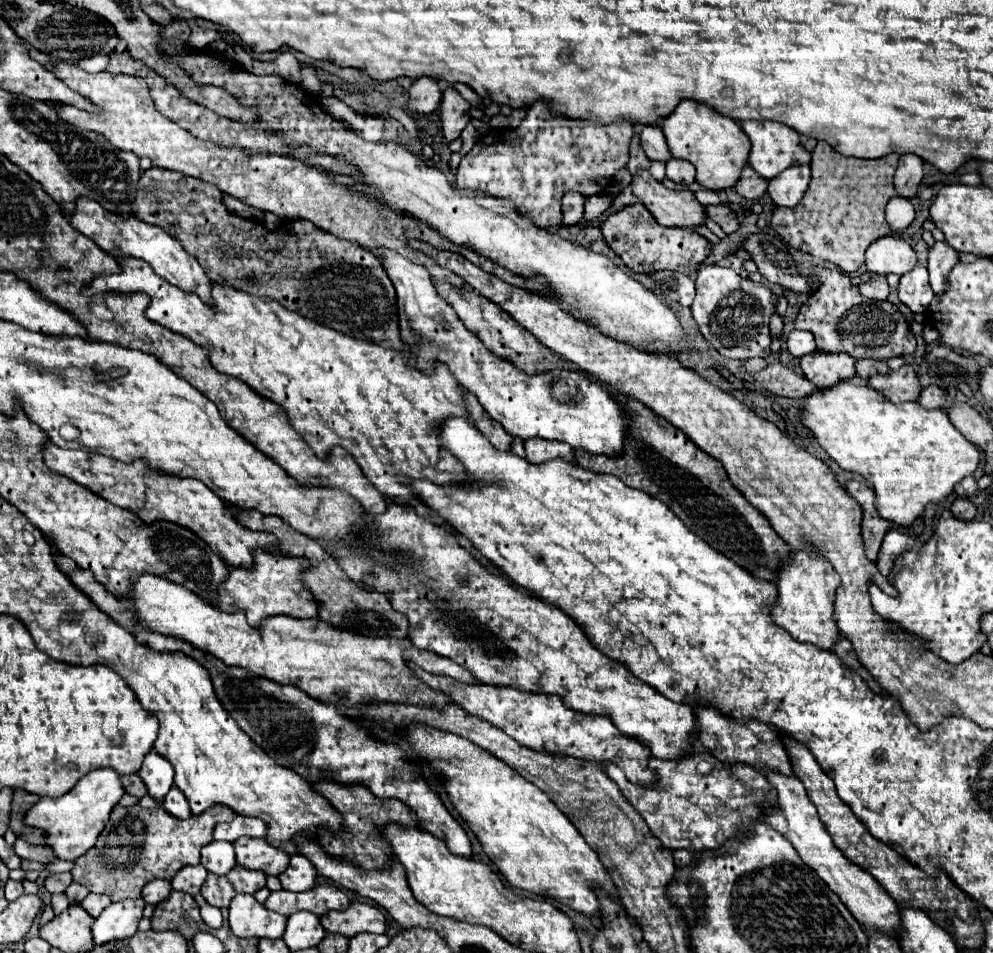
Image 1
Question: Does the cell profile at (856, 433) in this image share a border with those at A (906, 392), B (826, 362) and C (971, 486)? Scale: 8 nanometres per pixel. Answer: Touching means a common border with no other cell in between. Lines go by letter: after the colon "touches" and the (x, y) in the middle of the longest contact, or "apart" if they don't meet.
A: touches (887, 397)
B: touches (835, 383)
C: touches (960, 480)

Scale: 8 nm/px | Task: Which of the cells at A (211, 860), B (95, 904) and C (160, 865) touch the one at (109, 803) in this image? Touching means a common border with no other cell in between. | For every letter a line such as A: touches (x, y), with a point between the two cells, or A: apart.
A: apart
B: apart
C: touches (99, 834)

